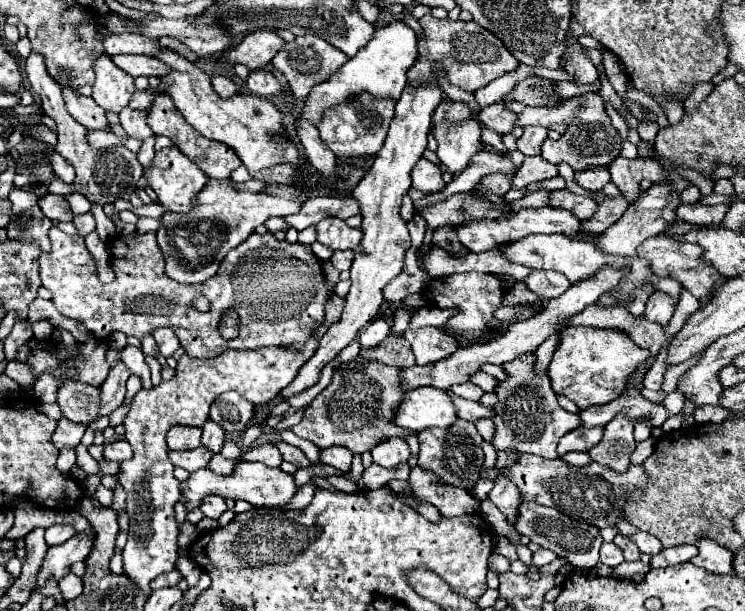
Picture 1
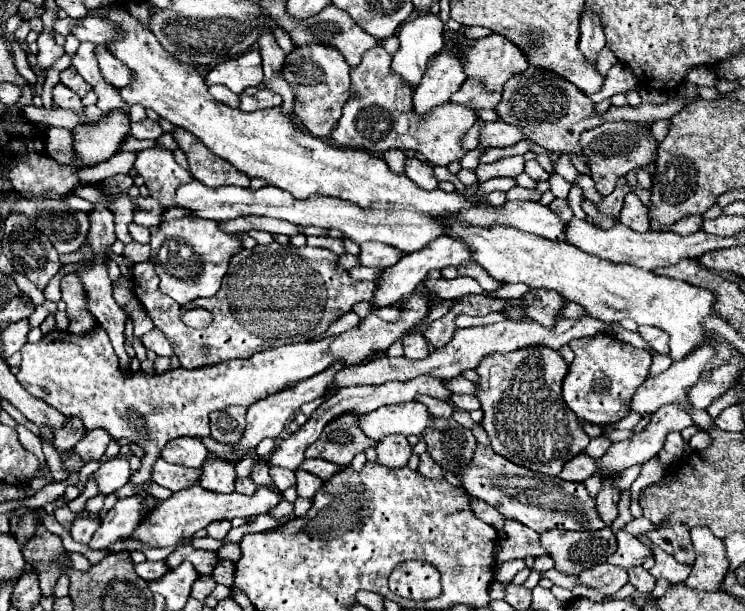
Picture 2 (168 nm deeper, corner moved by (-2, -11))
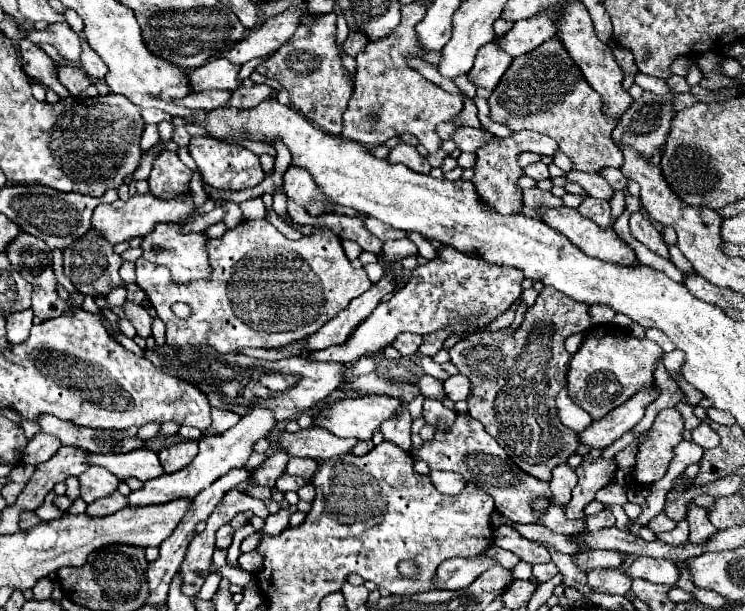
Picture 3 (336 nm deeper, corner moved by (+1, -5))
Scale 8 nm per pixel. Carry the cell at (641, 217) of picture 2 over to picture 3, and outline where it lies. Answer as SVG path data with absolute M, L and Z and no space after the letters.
M641 212L631 214L629 226L631 226L631 234L633 234L641 244L645 244L651 252L659 254L661 258L667 258L667 260L669 260L669 250L667 250L667 244L663 242L663 238L661 238L661 232L659 232Z

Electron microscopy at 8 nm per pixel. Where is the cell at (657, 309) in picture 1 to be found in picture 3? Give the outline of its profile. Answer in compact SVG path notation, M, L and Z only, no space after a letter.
M649 328L649 330L647 330L647 338L649 338L649 340L653 340L653 342L657 342L665 352L675 350L673 342L671 342L671 340L661 332L661 330L657 330L657 328Z

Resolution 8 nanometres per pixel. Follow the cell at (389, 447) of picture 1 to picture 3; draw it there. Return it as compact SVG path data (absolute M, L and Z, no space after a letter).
M401 404L397 408L397 412L393 414L393 418L389 418L381 424L381 430L383 430L385 440L395 442L403 450L409 450L411 448L411 424L413 424L411 412L409 412L407 404Z

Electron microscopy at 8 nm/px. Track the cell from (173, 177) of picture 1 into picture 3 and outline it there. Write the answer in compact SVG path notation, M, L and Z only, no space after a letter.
M161 152L149 176L149 192L161 200L179 198L189 192L193 172L179 160L177 152Z

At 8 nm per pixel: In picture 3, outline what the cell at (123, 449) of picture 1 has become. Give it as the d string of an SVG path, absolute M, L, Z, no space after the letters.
M89 466L81 476L79 476L79 486L81 486L81 498L91 504L99 498L105 498L117 490L119 482L109 474L107 470L101 470L101 466Z

